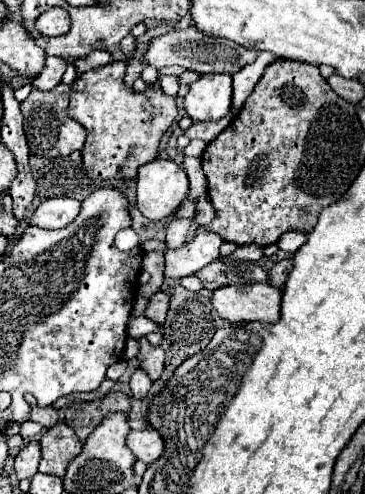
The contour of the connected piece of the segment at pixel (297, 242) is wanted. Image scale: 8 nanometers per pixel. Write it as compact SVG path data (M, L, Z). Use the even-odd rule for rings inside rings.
M289 230L289 232L285 232L285 234L279 238L277 246L279 246L283 252L295 254L295 252L299 250L299 246L301 246L305 240L307 240L307 236L301 234L299 230Z

